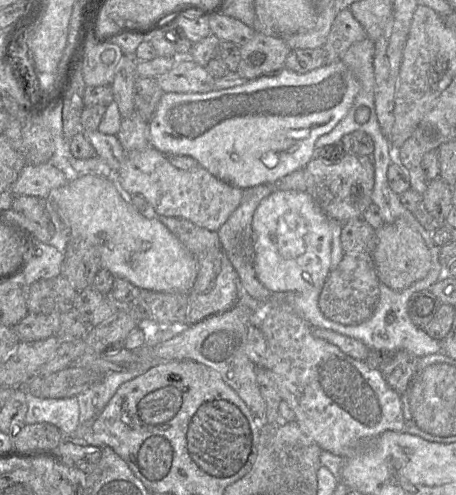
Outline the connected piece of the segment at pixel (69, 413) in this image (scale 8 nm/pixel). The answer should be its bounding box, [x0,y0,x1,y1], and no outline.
[25,395,79,435]

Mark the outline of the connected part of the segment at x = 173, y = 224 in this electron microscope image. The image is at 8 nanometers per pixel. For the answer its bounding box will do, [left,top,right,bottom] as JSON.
[155,215,221,277]

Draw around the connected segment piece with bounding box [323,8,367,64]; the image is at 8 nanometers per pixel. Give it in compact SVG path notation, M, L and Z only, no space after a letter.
M349 8L343 9L335 17L323 48L327 54L327 64L340 61L348 48L367 37L363 26L356 20Z

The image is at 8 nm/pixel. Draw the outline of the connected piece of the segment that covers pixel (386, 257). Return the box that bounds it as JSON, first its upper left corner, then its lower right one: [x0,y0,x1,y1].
[372,223,431,291]

